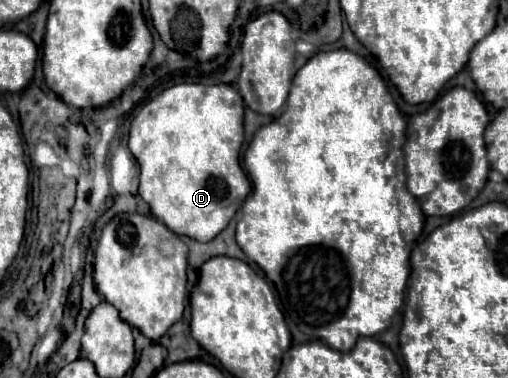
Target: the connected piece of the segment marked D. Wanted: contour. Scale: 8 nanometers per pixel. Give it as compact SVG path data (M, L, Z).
M180 83L164 89L148 101L130 123L128 149L140 165L140 197L150 205L152 215L172 233L196 241L212 241L236 215L250 193L250 181L240 167L240 149L244 143L244 103L242 95L226 83L200 85Z

